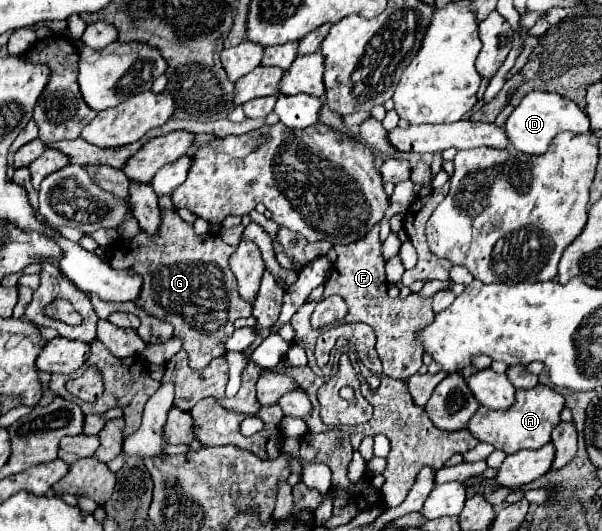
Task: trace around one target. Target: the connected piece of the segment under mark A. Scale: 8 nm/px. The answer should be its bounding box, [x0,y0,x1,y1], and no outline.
[468,384,564,454]

